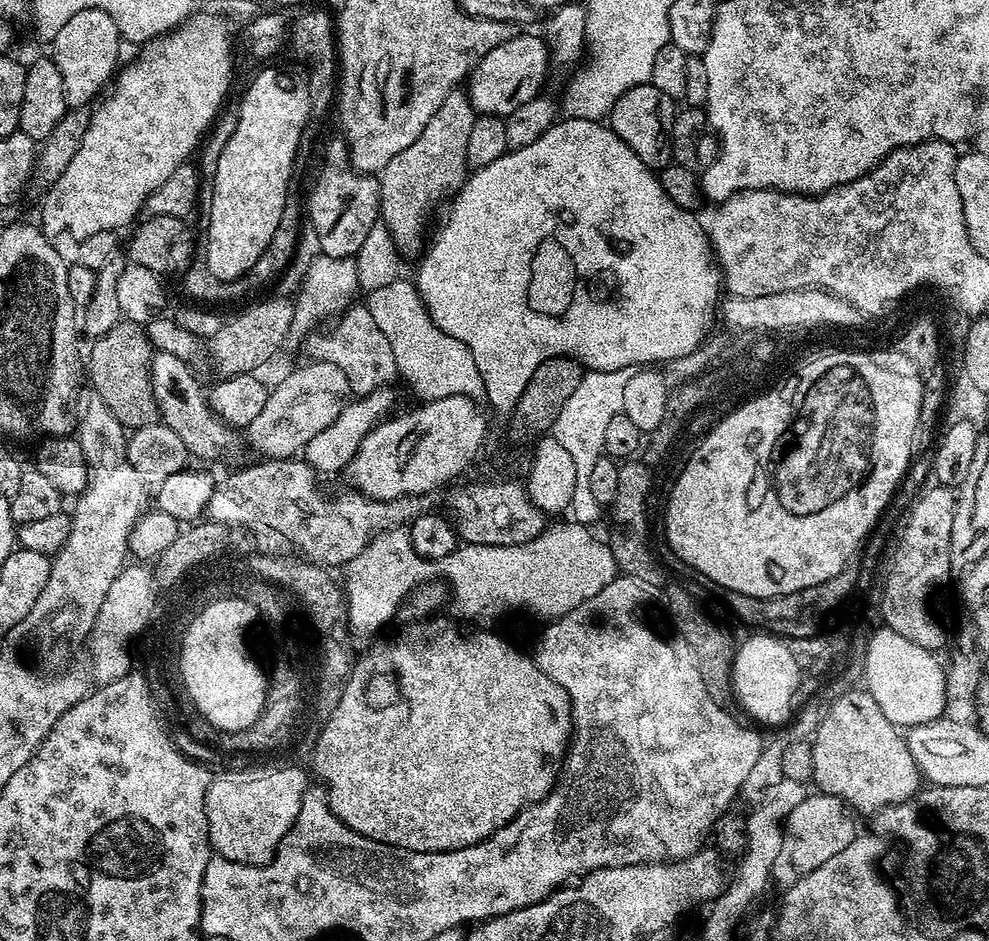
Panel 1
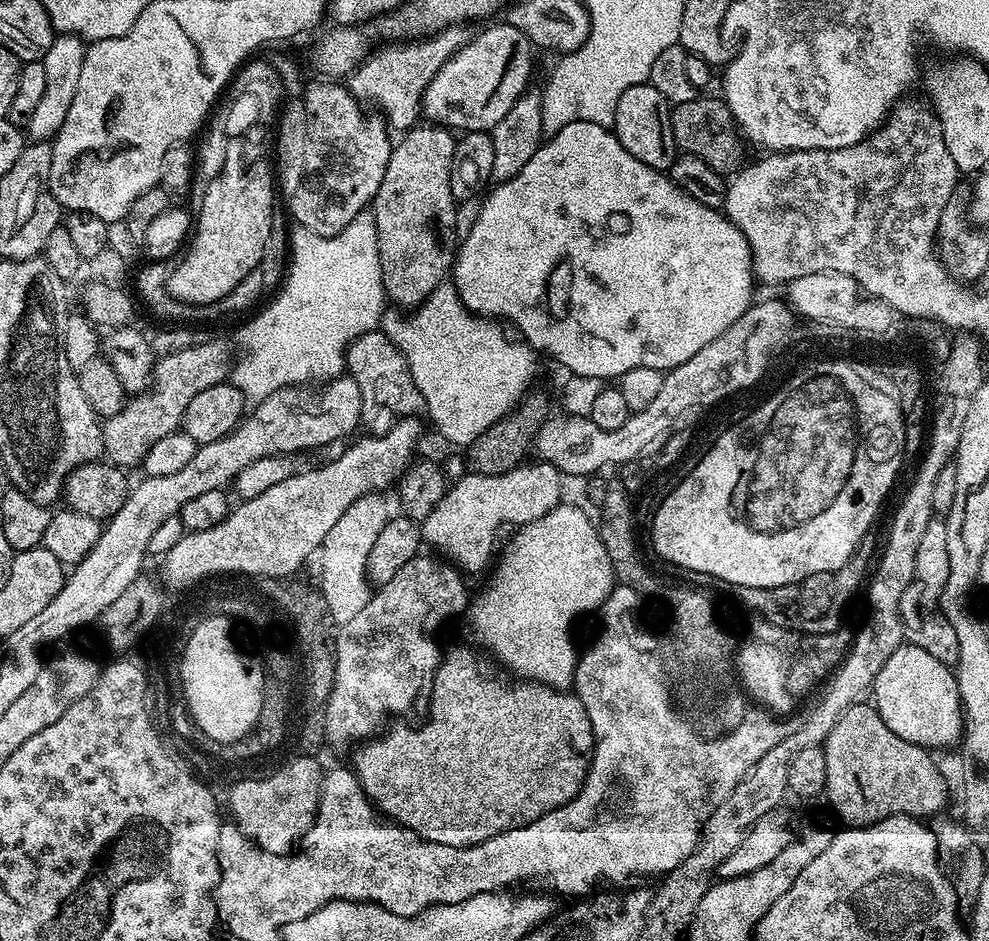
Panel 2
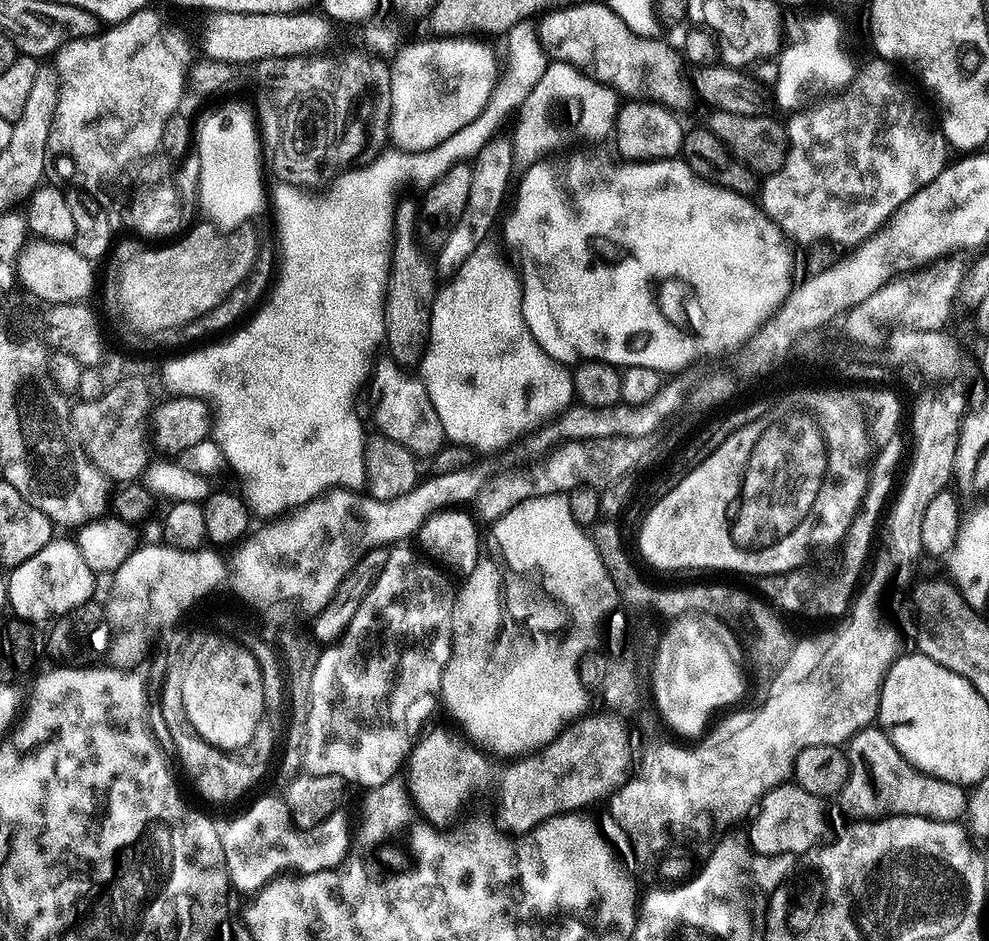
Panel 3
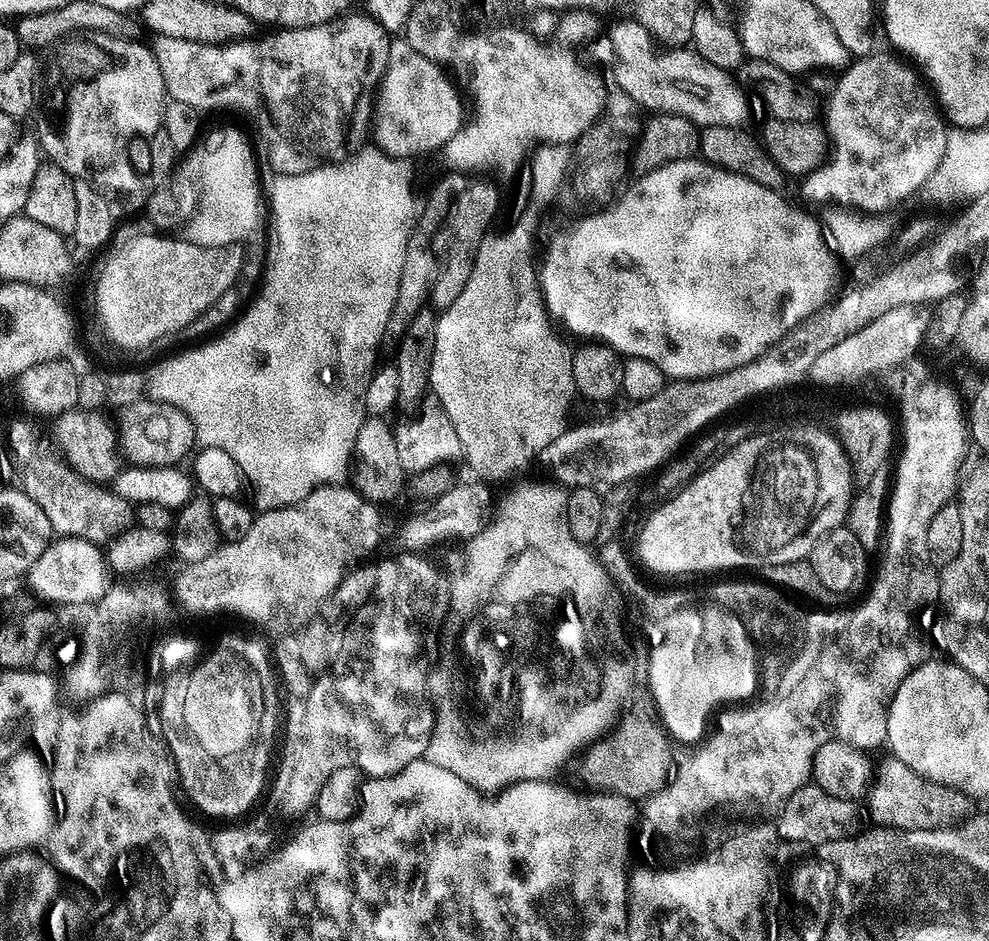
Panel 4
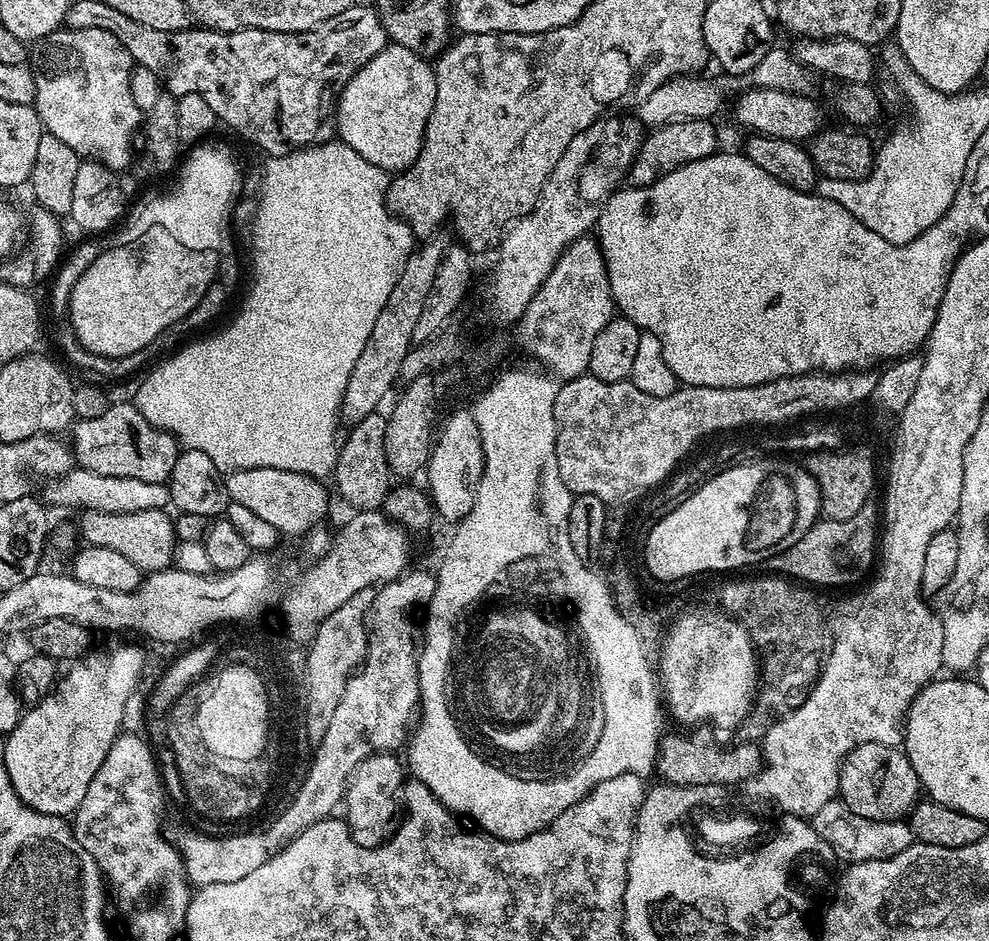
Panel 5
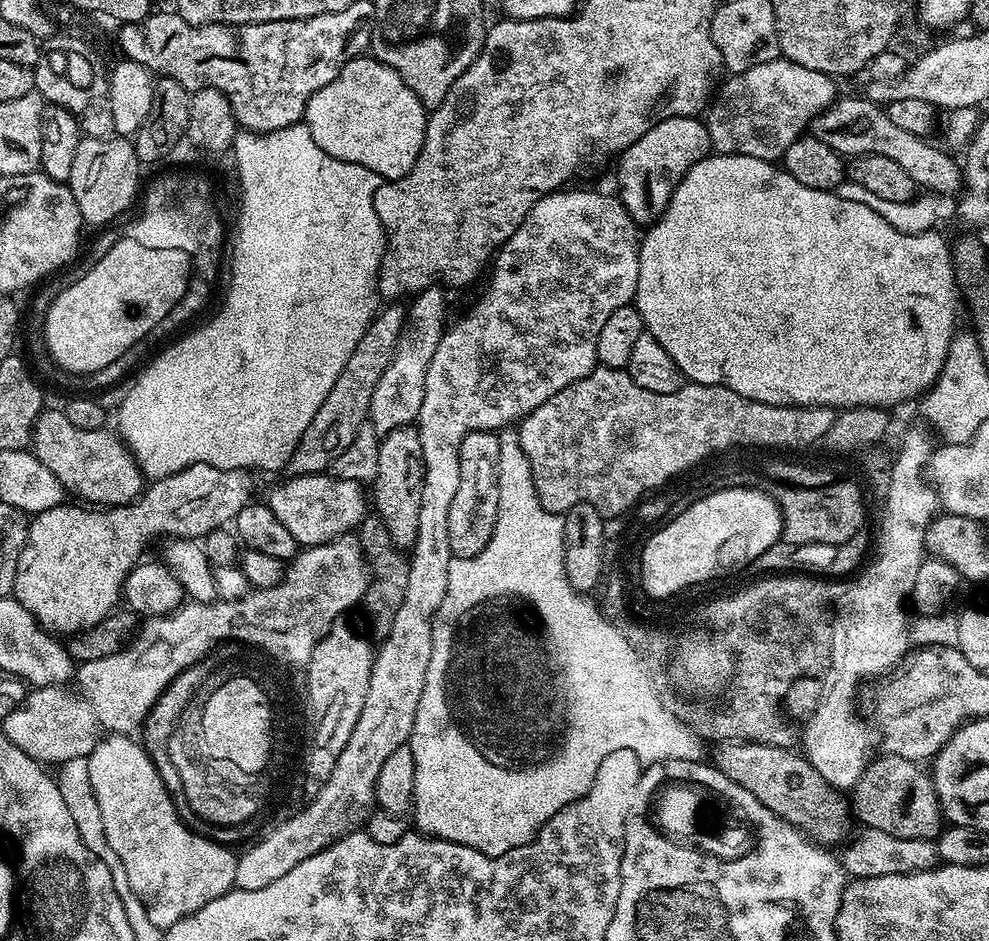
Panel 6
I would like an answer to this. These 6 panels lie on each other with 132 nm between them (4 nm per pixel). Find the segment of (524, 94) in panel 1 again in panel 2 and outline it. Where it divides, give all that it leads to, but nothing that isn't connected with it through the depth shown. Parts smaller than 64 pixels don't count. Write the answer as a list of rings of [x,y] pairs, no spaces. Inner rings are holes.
[[[506,22],[495,24],[488,26],[493,28],[478,33],[473,40],[471,37],[461,44],[456,53],[441,66],[438,74],[434,74],[422,101],[423,115],[432,119],[429,121],[452,130],[460,128],[459,130],[464,132],[488,132],[494,126],[498,126],[498,122],[502,122],[506,114],[510,114],[510,106],[514,106],[517,98],[524,95],[529,87],[528,75],[532,72],[533,49],[529,47],[528,39],[514,26]]]

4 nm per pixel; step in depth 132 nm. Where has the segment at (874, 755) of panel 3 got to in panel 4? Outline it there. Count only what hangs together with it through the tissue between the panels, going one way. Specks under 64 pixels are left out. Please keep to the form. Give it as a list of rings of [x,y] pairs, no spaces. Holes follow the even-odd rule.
[[[887,759],[881,764],[879,762],[873,786],[866,798],[873,825],[898,830],[942,830],[958,828],[973,819],[973,797],[967,796],[962,790],[927,780],[925,776],[910,770],[910,766],[906,766],[901,760]]]

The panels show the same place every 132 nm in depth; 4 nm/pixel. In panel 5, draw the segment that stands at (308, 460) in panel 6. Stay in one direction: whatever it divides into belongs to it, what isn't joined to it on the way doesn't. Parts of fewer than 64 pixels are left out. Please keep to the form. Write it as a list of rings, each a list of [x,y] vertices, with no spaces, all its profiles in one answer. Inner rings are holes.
[[[440,234],[425,239],[421,246],[413,247],[406,258],[406,266],[402,266],[402,274],[398,274],[398,283],[390,293],[386,306],[382,306],[382,314],[374,322],[374,330],[370,330],[370,338],[362,350],[362,355],[354,365],[350,374],[350,382],[346,382],[346,394],[340,403],[340,415],[349,425],[356,424],[366,414],[377,411],[381,407],[384,395],[400,379],[402,362],[414,347],[414,329],[418,326],[418,317],[422,315],[422,302],[426,302],[426,294],[430,294],[430,286],[434,286],[434,274],[438,274],[438,262],[445,248],[440,245]]]

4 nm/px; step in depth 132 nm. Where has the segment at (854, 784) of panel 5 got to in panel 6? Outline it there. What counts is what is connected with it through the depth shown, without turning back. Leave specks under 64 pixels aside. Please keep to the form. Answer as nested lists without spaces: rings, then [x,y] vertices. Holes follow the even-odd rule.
[[[891,753],[869,761],[850,796],[855,819],[857,816],[861,825],[883,830],[898,838],[937,838],[944,828],[943,812],[931,775],[922,768],[915,762]]]

